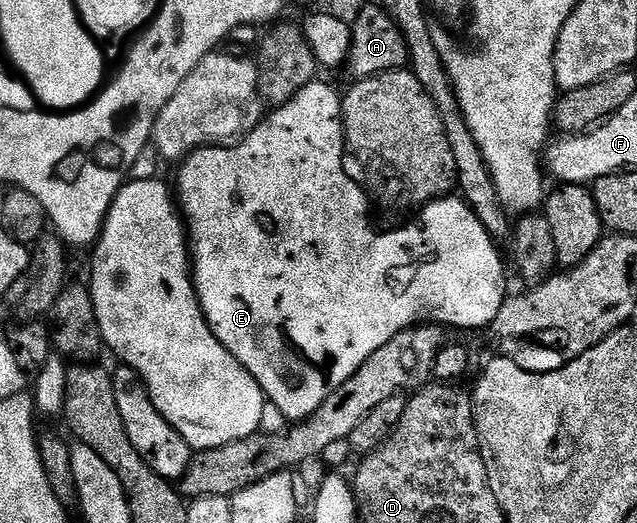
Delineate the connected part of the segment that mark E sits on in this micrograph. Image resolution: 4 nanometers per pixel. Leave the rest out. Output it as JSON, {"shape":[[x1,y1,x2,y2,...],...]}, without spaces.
{"shape":[[314,79,311,83,307,83,307,87,303,87,294,95,285,105,278,105,272,110,273,113,257,122,252,129,248,130,232,147,206,147,204,149,195,149,184,161,180,162,177,173,177,189,175,185,175,193,179,198,179,209,183,214,184,220,187,222,187,233,191,238,191,268,193,271,193,286,197,289,197,298,201,301,201,310,205,312,207,323,211,327,211,331,215,335,215,339,219,339,219,343,223,343,223,347,227,347,227,351,231,351,231,355,235,355,235,359,239,359,239,363,244,369,253,376,259,383,259,387,267,398,268,404,279,407,279,411,283,411,283,415,293,423,300,423,309,417,318,407,324,403,335,390,343,383,347,383,347,379,351,379,351,375,355,375,355,371,359,371,359,367,363,367,363,363,367,363,367,359,371,359,371,355,375,355,375,351,379,351,379,347,383,347,383,343,387,343,391,339,395,339,395,335,399,335,405,329,414,328,418,323,432,323,442,327,450,327,454,325,457,329,481,329,492,326,495,315,499,315,499,307,505,302,507,290,505,290,505,265,501,262,501,257,497,254,498,242,483,227,483,223,479,223,479,219,475,215,475,211,471,211,471,207,465,204,460,196,450,195,448,197,440,197,438,201,432,201,420,210,418,221,413,221,410,225,405,225,402,229,393,229,390,233,376,233,373,225,369,222,369,209,371,210,371,202,366,197,365,192,350,179,345,170,345,133,341,130,341,99,342,94,336,93,329,85,324,85,321,79]]}

